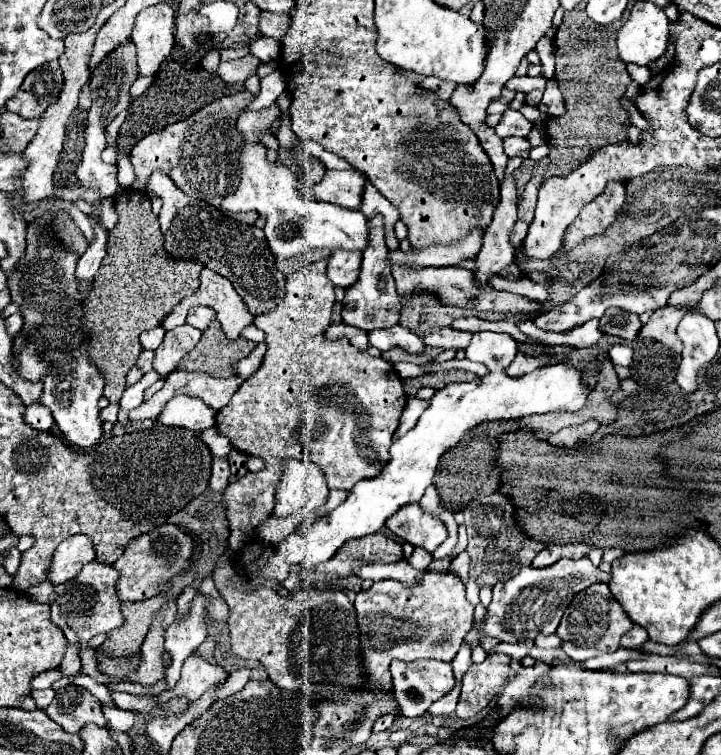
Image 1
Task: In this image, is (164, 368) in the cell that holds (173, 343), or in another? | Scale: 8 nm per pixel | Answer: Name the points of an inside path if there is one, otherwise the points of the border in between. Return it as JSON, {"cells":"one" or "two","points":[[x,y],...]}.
{"cells":"one","points":[[168,355]]}

